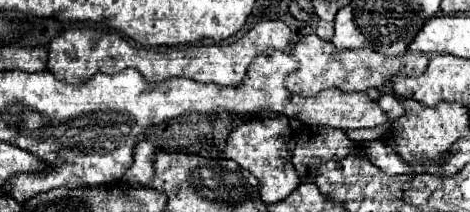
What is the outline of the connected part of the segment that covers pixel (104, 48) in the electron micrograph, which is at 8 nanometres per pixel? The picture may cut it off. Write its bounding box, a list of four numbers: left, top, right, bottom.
[50,19,292,87]

